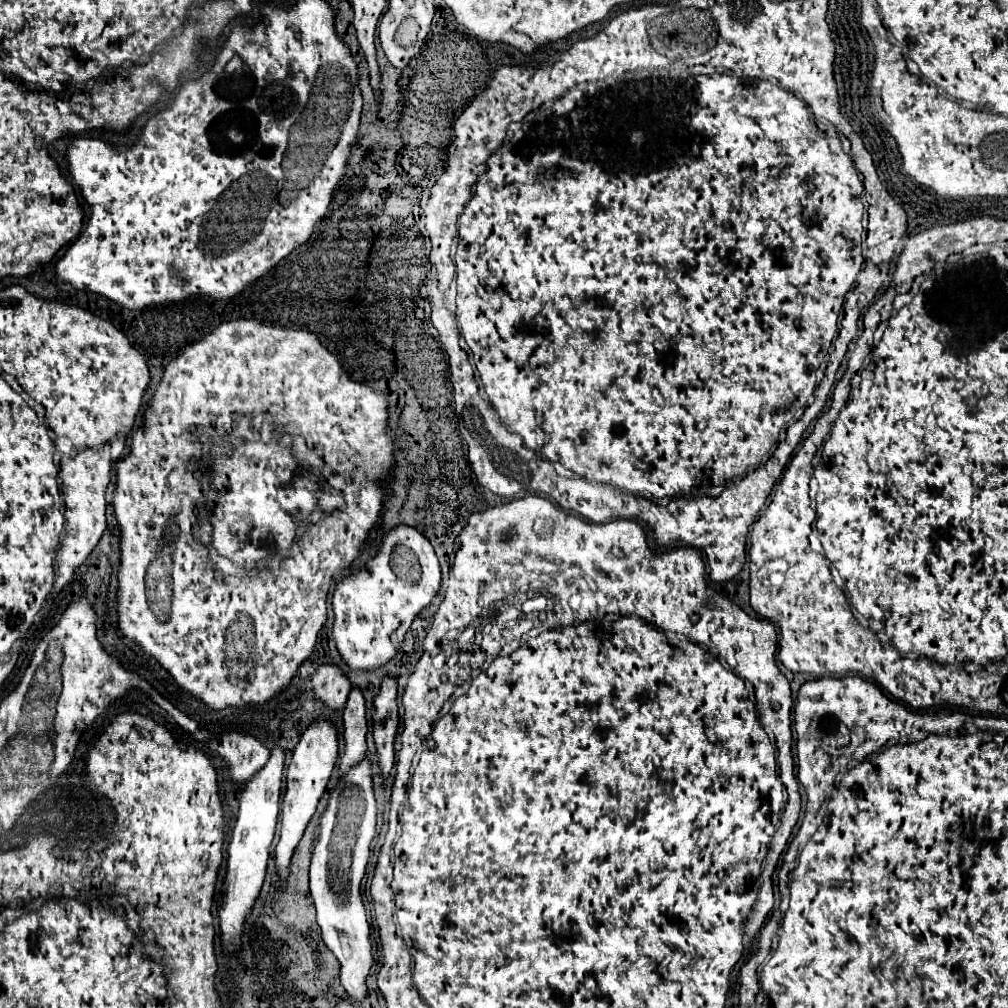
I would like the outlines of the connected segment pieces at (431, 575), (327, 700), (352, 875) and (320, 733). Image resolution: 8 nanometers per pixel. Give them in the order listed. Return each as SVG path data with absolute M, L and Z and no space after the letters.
M398 525L390 529L382 541L380 553L374 559L370 559L364 565L364 569L360 569L354 577L346 577L334 591L332 605L334 605L336 619L334 619L332 635L334 635L334 643L336 643L336 649L340 651L342 661L350 669L372 671L386 665L390 659L394 659L400 645L404 643L402 639L406 631L410 629L412 621L434 599L434 595L440 589L440 583L442 583L440 563L430 541L418 529L408 527L408 525Z
M322 665L318 667L316 675L310 681L312 681L312 693L316 699L320 699L326 707L330 707L336 713L344 709L344 703L352 685L340 667Z
M362 761L362 765L354 767L340 783L338 787L330 793L328 807L320 819L320 839L314 845L312 851L312 863L310 863L310 895L314 899L316 911L318 911L318 925L322 927L322 939L328 945L328 949L336 955L340 961L340 983L346 989L348 997L354 1003L362 1003L368 997L368 975L374 963L374 949L376 943L372 941L370 933L372 927L366 917L364 901L360 895L360 881L366 871L368 863L368 847L374 839L374 827L376 827L376 801L374 801L374 791L372 791L372 775L370 775L370 761Z
M320 719L320 721L312 723L304 731L304 735L300 737L300 741L294 749L294 755L292 755L292 763L286 771L286 791L284 791L284 797L282 797L280 841L278 841L276 851L274 851L274 863L276 863L276 869L278 869L278 881L280 883L284 883L286 877L288 877L292 853L294 853L296 845L300 843L310 817L316 811L316 805L318 805L318 801L320 801L320 797L326 789L326 783L330 779L330 773L336 765L336 759L338 759L336 727L326 719Z

